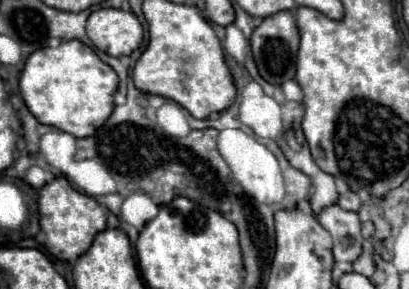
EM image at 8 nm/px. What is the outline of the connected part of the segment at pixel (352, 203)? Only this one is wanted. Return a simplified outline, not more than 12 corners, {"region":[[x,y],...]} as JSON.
{"region":[[356,192],[340,196],[338,206],[358,212],[360,198]]}

